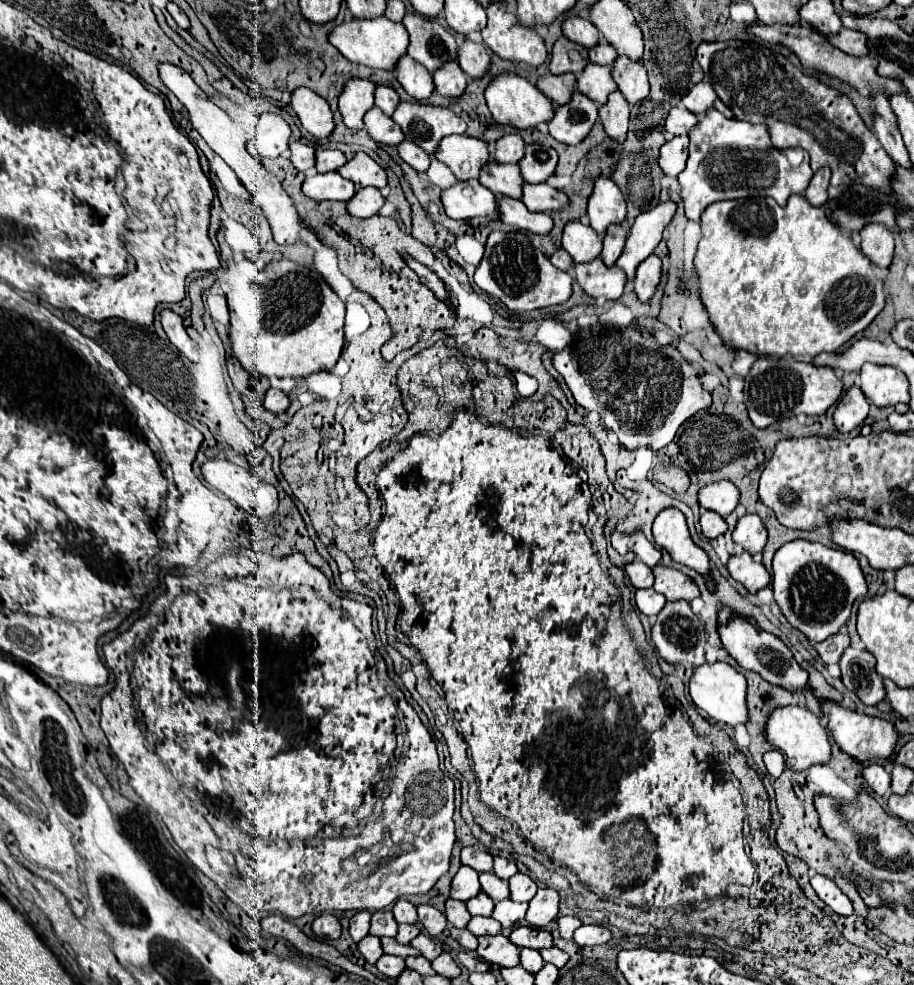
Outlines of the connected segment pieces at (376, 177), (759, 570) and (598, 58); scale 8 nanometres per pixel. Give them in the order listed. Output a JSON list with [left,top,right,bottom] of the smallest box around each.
[[338,153,386,189],[728,553,770,593],[588,41,618,67]]

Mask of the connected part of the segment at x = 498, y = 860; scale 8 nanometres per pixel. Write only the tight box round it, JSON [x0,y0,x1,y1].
[494,857,518,879]

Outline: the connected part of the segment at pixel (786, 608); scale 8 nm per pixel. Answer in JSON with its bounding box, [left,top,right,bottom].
[772,539,868,643]

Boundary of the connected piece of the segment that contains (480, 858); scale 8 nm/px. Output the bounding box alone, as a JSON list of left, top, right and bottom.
[462,847,492,871]

